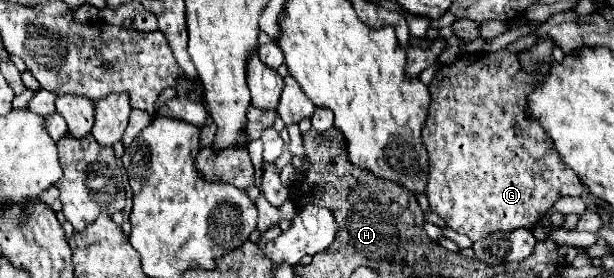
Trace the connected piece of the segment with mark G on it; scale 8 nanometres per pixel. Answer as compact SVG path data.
M508 49L496 53L464 53L454 63L442 65L428 85L432 103L422 127L422 141L428 151L428 183L426 197L430 209L438 213L448 227L468 235L472 241L494 231L514 231L520 227L532 229L544 213L564 195L580 197L584 187L574 171L570 171L556 153L544 129L526 119L526 97L538 83L540 73L546 73L550 63L544 63L538 73L526 75L518 63L518 55Z

